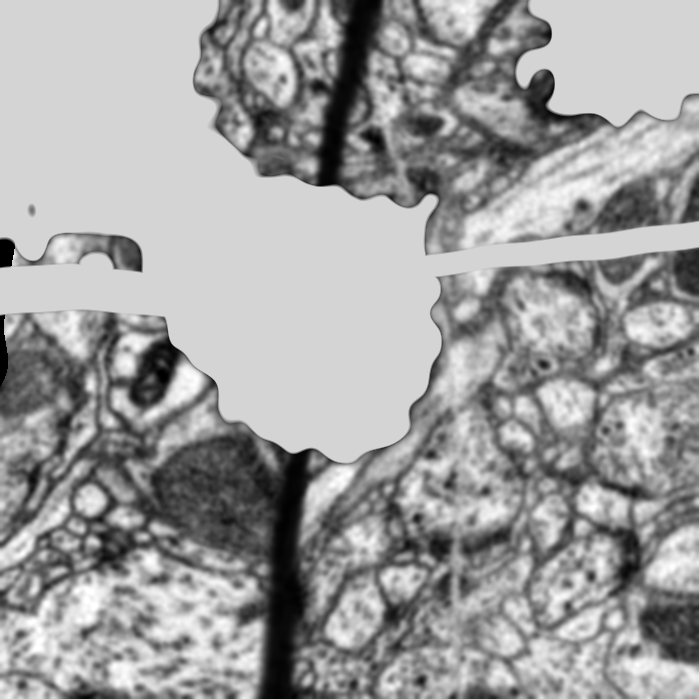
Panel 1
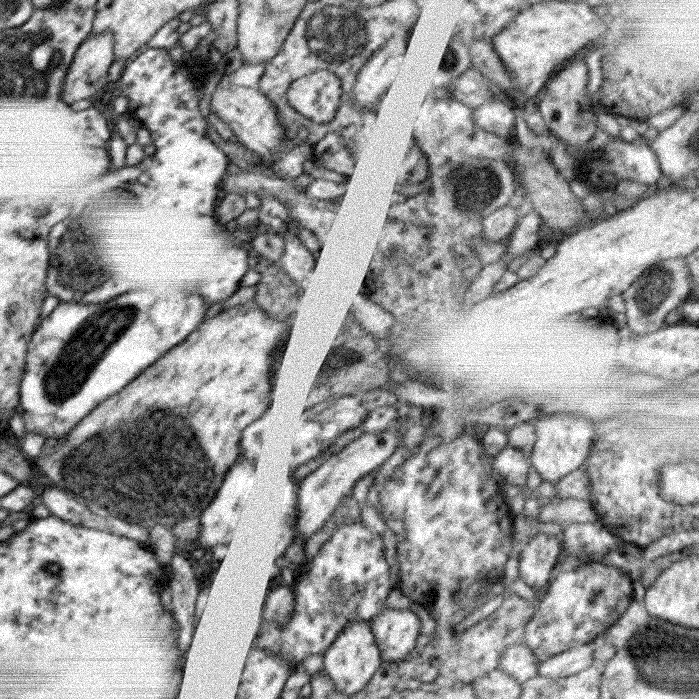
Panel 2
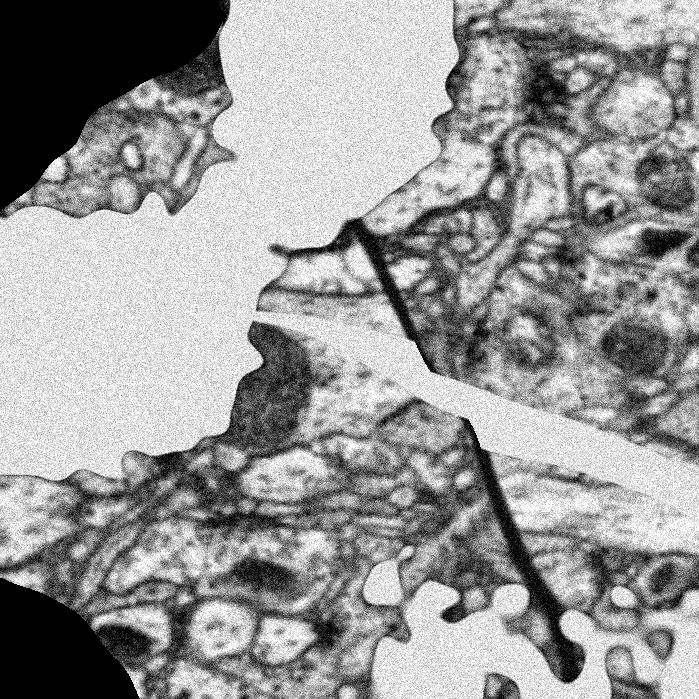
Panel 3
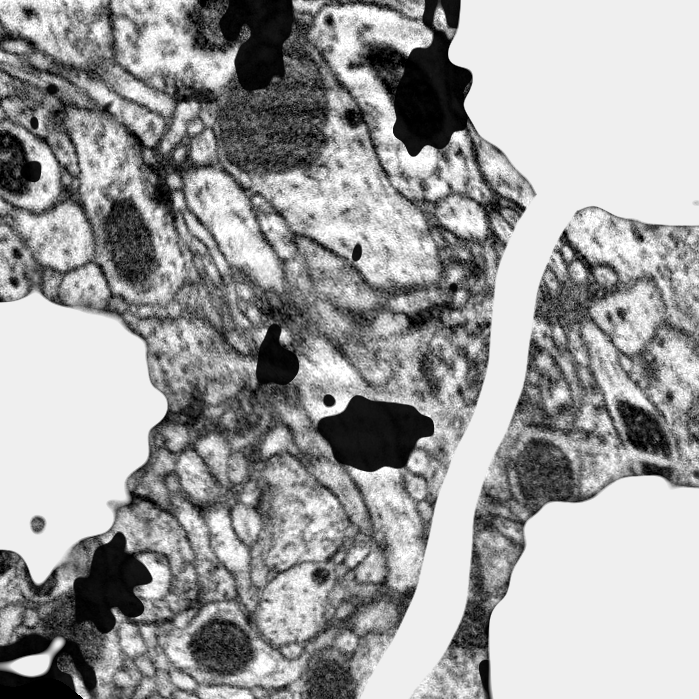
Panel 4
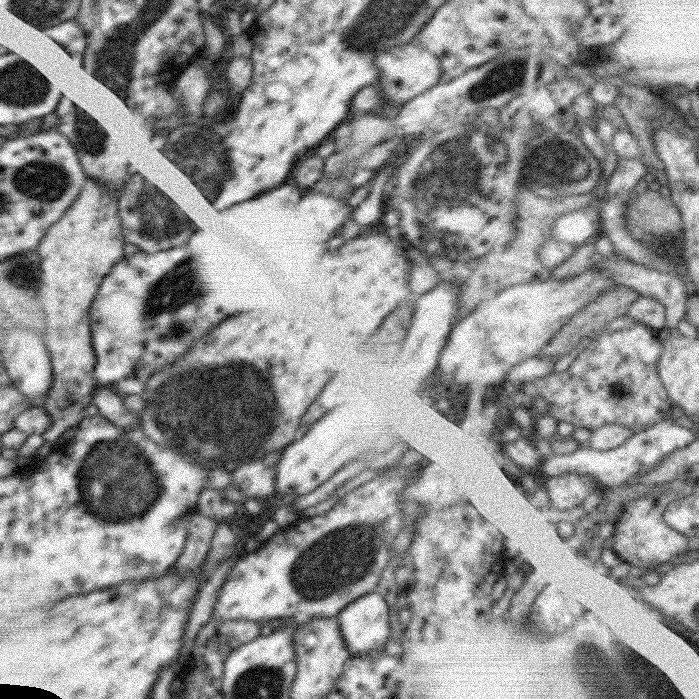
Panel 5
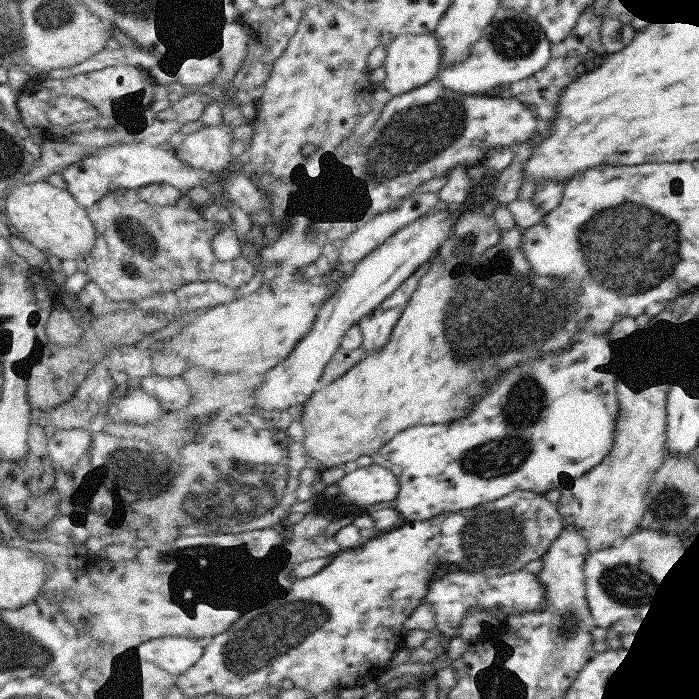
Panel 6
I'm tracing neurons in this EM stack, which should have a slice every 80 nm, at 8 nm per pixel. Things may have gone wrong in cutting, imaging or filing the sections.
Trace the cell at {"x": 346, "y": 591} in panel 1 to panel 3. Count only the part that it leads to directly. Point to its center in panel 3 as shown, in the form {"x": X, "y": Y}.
{"x": 217, "y": 628}

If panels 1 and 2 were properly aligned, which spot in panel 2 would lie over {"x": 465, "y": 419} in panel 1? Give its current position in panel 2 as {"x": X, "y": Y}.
{"x": 456, "y": 448}

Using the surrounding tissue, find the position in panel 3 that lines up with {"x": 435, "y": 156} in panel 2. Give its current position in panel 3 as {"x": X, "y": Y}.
{"x": 629, "y": 303}

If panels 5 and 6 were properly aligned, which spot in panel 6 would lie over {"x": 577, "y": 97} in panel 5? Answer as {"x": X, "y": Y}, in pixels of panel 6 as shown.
{"x": 104, "y": 532}

